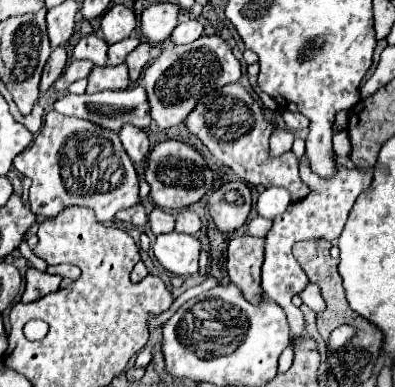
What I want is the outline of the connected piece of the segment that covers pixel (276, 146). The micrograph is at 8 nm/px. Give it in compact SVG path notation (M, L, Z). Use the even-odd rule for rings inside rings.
M276 129L270 137L270 155L272 157L280 157L282 153L290 151L292 149L292 141L294 141L294 135L286 129Z

